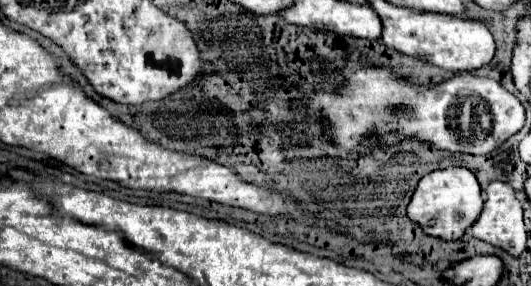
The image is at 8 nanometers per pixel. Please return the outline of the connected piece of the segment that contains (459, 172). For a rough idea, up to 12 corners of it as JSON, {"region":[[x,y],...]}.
{"region":[[475,174],[423,176],[407,214],[425,234],[457,240],[483,208]]}

